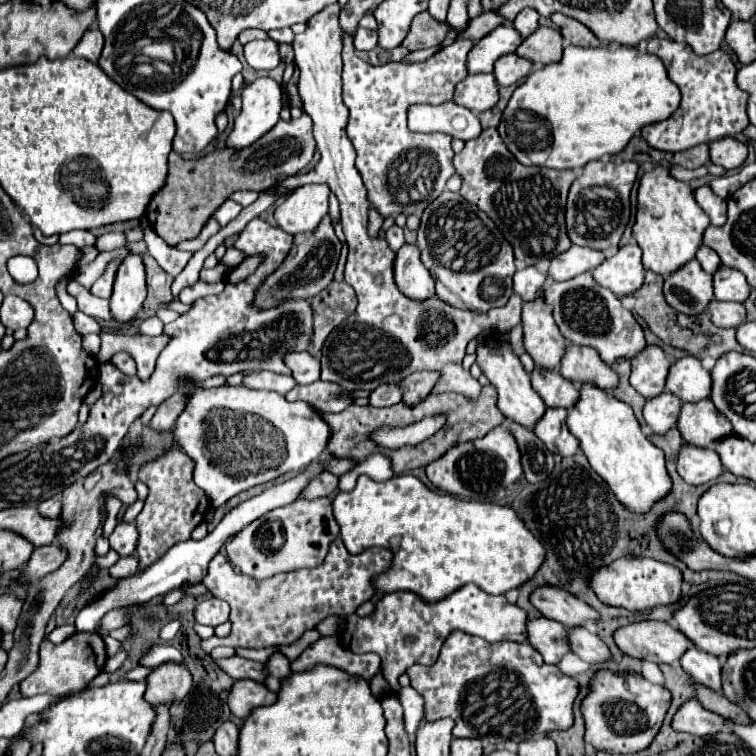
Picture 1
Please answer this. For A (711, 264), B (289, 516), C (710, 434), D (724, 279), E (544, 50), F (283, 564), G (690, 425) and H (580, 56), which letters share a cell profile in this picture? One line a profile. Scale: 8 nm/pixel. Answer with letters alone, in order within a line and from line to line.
A
B F
C G
D
E
H

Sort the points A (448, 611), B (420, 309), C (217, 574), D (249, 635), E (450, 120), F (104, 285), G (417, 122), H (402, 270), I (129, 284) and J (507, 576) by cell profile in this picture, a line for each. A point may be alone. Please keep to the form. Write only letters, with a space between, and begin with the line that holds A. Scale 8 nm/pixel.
A
B
C D
E G
F
H
I
J

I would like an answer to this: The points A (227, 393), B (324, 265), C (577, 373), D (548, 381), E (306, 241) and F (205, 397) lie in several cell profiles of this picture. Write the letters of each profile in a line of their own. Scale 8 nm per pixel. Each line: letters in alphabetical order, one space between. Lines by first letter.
A F
B E
C
D

